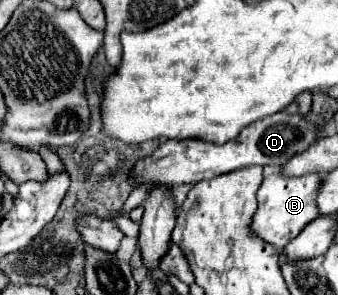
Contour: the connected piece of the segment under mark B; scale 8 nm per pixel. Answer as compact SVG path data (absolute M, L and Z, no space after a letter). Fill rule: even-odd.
M270 173L264 177L258 189L258 209L252 217L252 229L258 237L272 243L278 249L284 249L310 221L314 221L320 211L316 205L318 191L322 187L322 175L310 173L300 177L290 177L284 173Z

